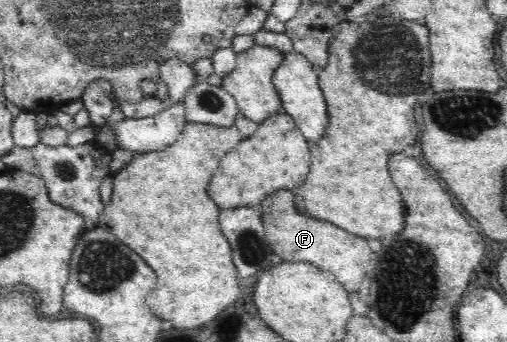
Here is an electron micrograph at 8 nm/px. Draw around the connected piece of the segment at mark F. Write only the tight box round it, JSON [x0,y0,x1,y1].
[260,189,372,291]

